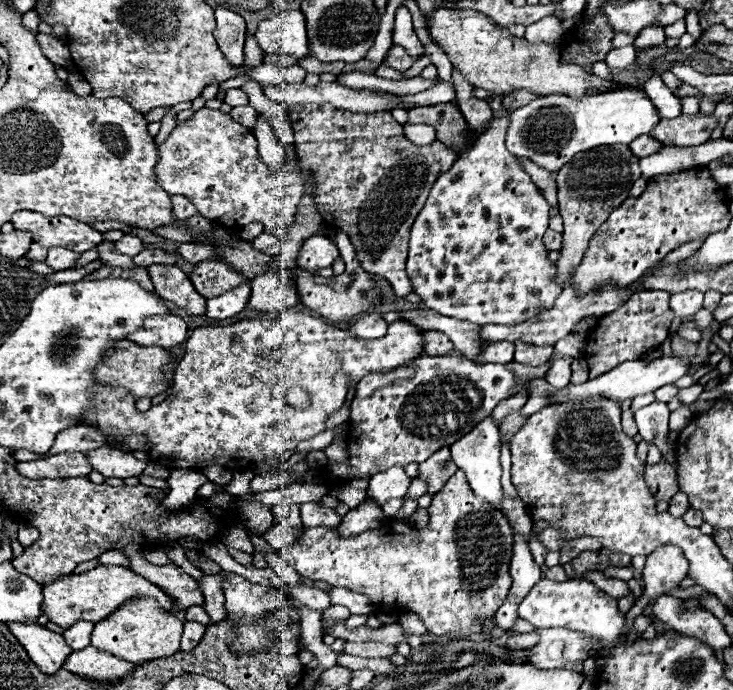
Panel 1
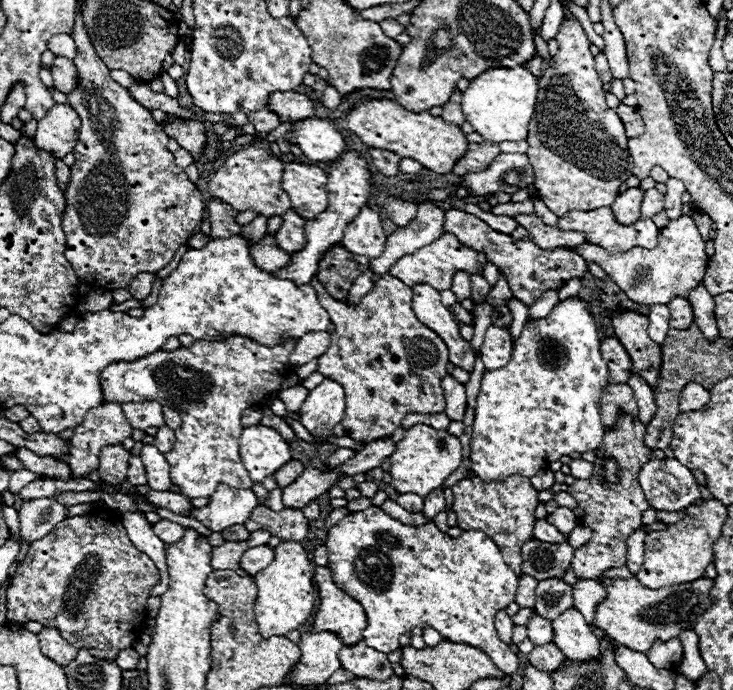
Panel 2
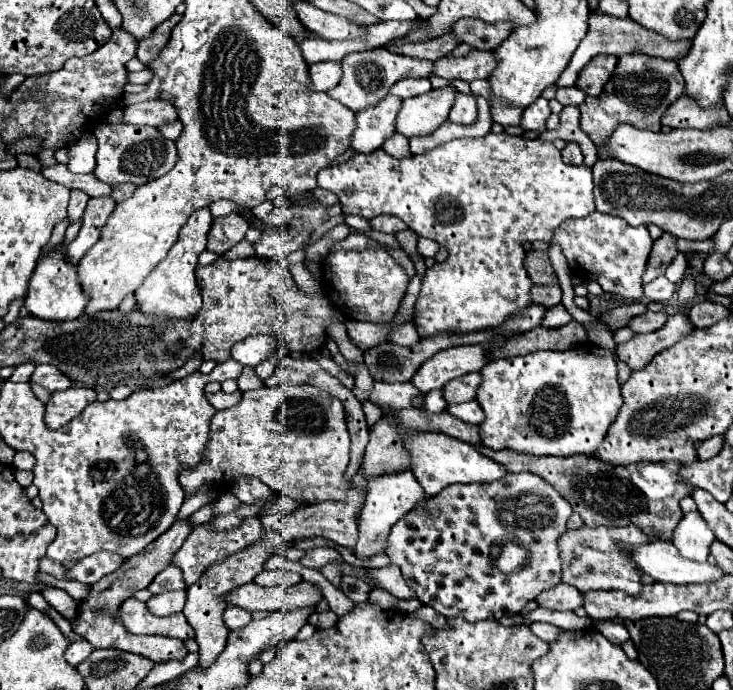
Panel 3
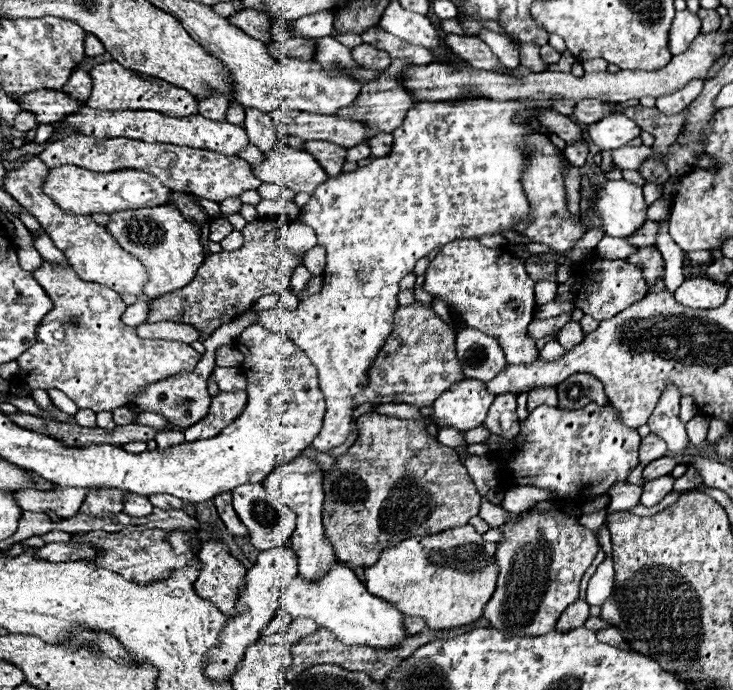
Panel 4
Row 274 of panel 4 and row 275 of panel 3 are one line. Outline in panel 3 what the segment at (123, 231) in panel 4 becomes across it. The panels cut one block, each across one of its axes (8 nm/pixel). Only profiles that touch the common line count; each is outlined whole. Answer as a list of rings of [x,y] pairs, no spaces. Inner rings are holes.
[[[206,208],[206,220],[188,220],[182,226],[180,236],[176,244],[170,248],[168,256],[156,264],[156,268],[146,276],[146,280],[136,290],[138,306],[142,308],[142,312],[154,314],[154,316],[160,314],[160,316],[172,316],[172,318],[186,318],[186,320],[196,316],[202,300],[200,300],[200,290],[196,286],[194,270],[198,264],[200,252],[206,250],[206,238],[208,238],[210,226],[212,226],[212,214],[208,208]]]

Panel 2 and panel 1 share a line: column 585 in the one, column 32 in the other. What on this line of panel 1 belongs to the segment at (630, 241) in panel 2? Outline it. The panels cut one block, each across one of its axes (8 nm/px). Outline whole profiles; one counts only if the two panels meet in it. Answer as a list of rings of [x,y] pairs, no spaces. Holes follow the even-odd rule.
[[[20,210],[12,214],[16,230],[32,232],[34,240],[44,248],[62,246],[72,252],[86,252],[96,248],[104,238],[102,232],[90,228],[84,222],[76,222],[68,216],[42,216],[32,210]]]

